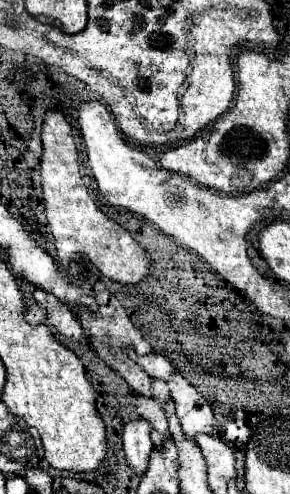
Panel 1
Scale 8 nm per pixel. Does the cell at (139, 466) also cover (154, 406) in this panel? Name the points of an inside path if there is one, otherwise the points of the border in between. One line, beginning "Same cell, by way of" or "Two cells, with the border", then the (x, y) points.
Two cells, with the border (135, 418), (143, 418), (144, 420), (147, 420), (150, 423), (151, 439), (153, 445), (155, 446), (155, 449)

